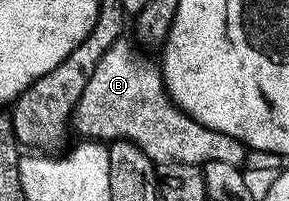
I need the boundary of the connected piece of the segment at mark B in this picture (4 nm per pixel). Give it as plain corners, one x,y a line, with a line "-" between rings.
119,40
100,56
96,72
92,72
84,92
74,109
72,130
82,140
125,140
136,144
144,156
156,164
179,162
202,166
208,161
241,167
246,161
247,147
224,132
204,128
184,113
166,93
162,68
157,61
145,58
132,43

